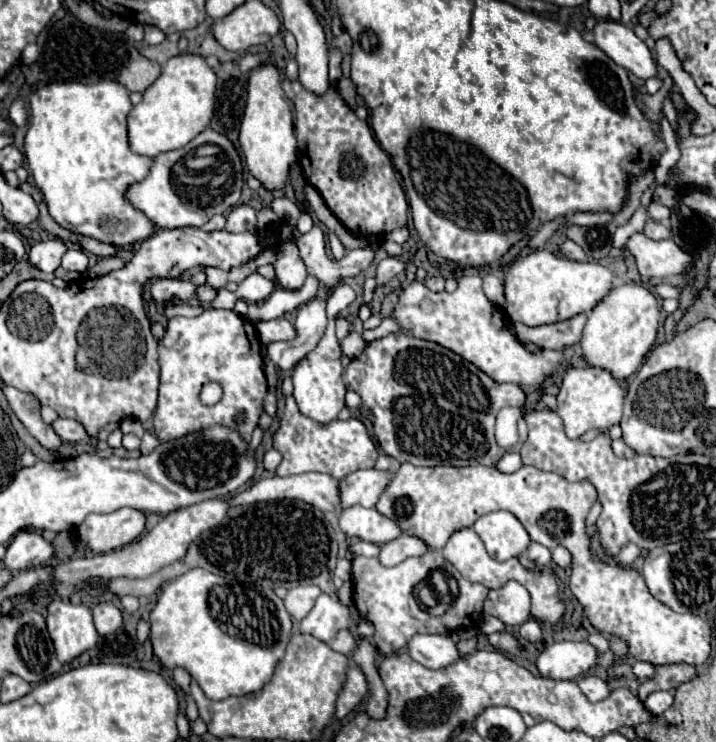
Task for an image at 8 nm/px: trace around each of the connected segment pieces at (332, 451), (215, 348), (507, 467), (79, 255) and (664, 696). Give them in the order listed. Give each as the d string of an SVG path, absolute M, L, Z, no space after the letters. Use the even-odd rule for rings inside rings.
M290 395L286 397L286 409L280 421L282 425L274 435L274 449L278 449L282 455L282 463L276 467L278 477L320 471L334 475L336 479L344 479L348 473L358 469L370 469L376 463L378 457L376 445L372 443L372 437L368 435L364 423L358 419L352 417L348 421L334 419L326 425L316 423L298 411L298 405Z
M202 313L192 319L172 317L168 321L164 339L158 343L158 351L162 375L158 407L154 415L154 433L160 441L180 439L188 433L196 433L214 425L238 429L242 439L250 441L252 431L258 427L258 419L264 411L264 397L268 391L262 345L252 323L236 313ZM210 381L216 381L224 391L222 399L212 407L198 399L202 385ZM238 411L246 411L246 423L234 421Z
M506 453L506 455L498 461L498 465L496 465L496 469L502 471L502 473L514 473L514 471L518 471L520 467L522 467L522 459L520 459L518 453Z
M68 249L62 257L62 267L66 271L76 271L76 273L82 273L88 269L88 257L84 255L84 251L80 249Z
M656 691L652 693L644 705L648 707L648 711L652 711L654 715L662 715L674 702L674 697L667 691Z

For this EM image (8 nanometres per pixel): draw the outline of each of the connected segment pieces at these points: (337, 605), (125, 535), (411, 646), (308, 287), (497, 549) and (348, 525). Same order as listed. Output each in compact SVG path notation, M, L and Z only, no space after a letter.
M322 593L308 613L306 619L300 623L300 633L312 635L324 643L328 643L338 631L348 629L350 625L358 623L358 615L350 609L344 607L338 599Z
M118 509L104 515L88 515L76 529L76 537L92 553L108 553L132 543L144 531L146 517L136 509Z
M414 635L408 643L408 653L428 669L444 669L462 657L456 643L444 635Z
M308 277L302 289L286 291L276 289L262 305L250 305L248 319L250 321L270 321L282 317L286 311L292 311L294 307L300 307L302 303L308 303L318 293L318 281L314 277Z
M508 511L482 515L472 527L486 545L486 551L496 561L506 561L522 555L530 545L530 535L522 523Z
M348 507L338 515L338 525L348 537L358 537L362 541L370 541L376 545L388 543L402 535L400 527L392 523L392 519L384 519L376 509L366 507Z

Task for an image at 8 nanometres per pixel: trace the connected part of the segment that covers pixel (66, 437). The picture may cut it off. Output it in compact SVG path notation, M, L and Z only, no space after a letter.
M56 419L56 421L52 423L52 429L56 431L56 435L58 435L64 443L88 441L88 435L86 435L84 427L80 427L80 423L76 423L74 419Z

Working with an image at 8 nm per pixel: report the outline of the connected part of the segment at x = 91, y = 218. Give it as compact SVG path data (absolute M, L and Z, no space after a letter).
M66 81L44 85L30 97L30 123L24 139L28 167L44 195L52 219L64 229L102 243L112 243L114 247L130 247L136 241L152 237L156 231L156 225L126 199L128 187L140 183L154 163L152 157L132 153L128 145L126 117L132 109L128 95L128 89L116 81L98 81L90 85Z

